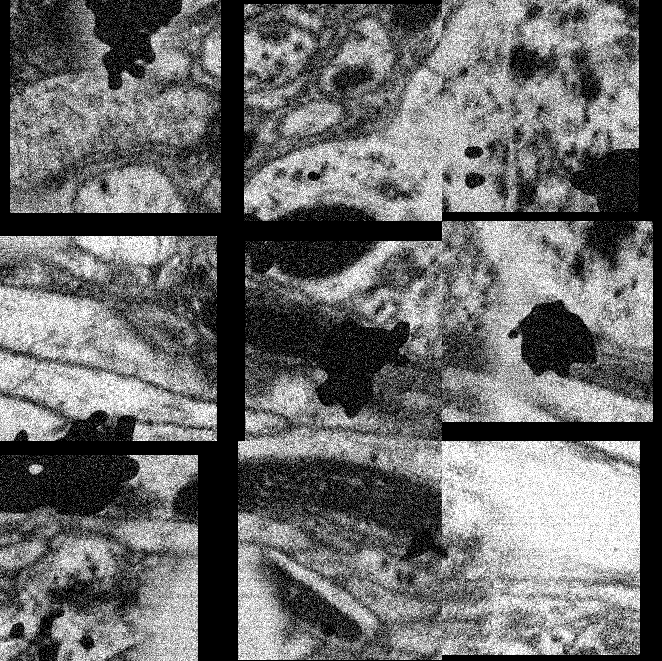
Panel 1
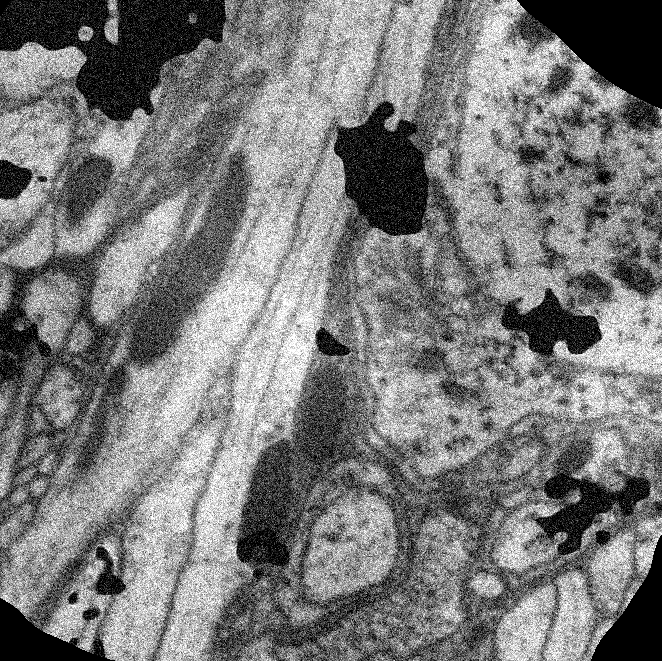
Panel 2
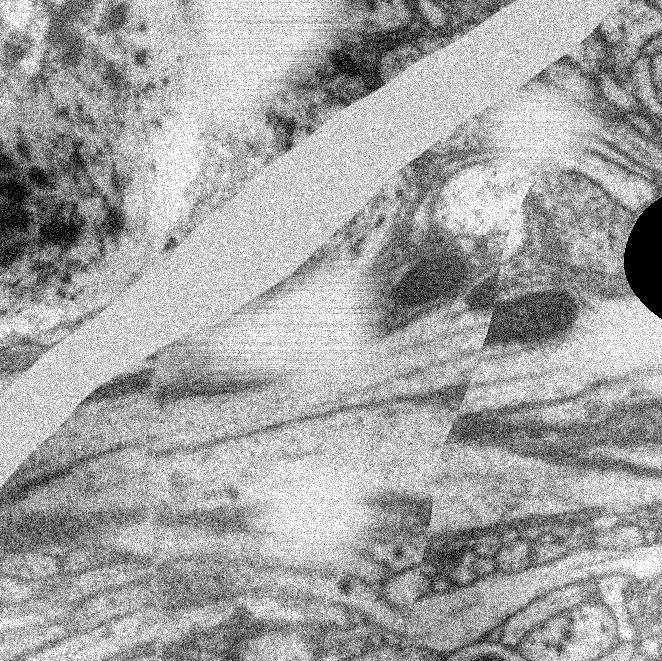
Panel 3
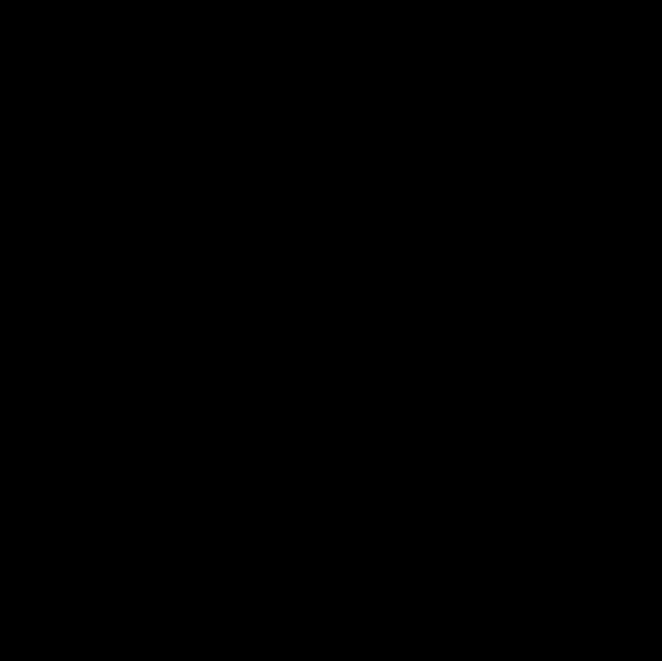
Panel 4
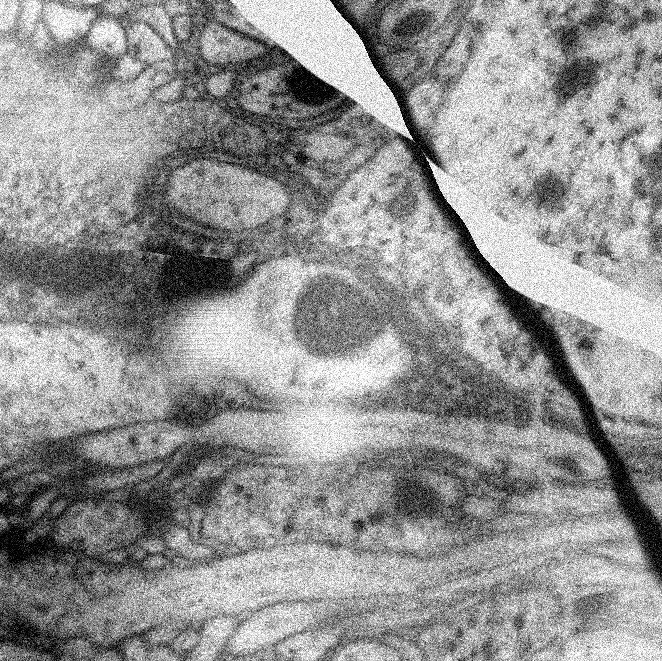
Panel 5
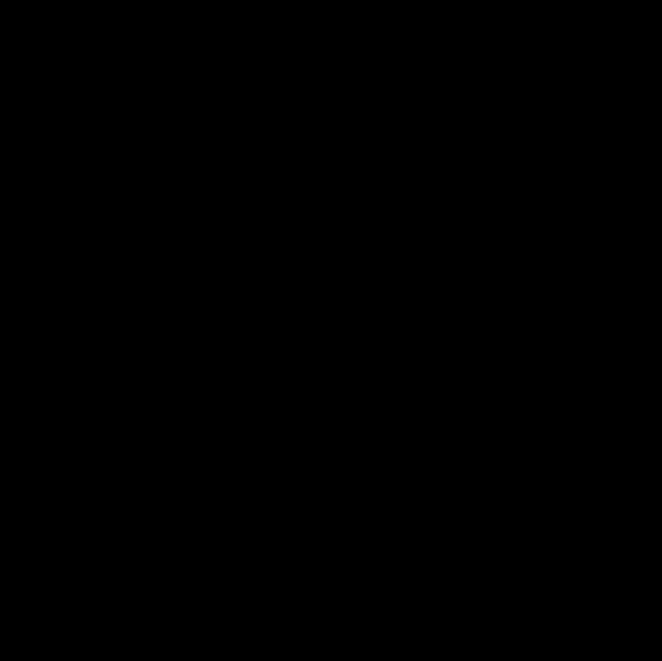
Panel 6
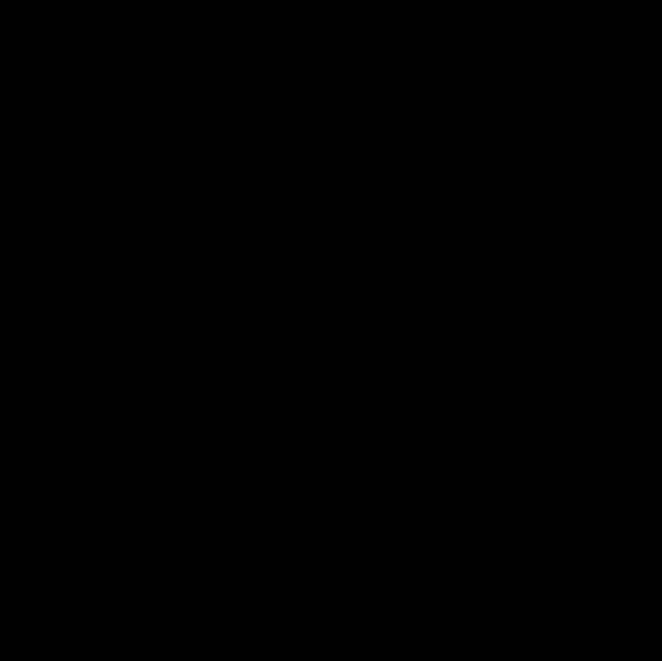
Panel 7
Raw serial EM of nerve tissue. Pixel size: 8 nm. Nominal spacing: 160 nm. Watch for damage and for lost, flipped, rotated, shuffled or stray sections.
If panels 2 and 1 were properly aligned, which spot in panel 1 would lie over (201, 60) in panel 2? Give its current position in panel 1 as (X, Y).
(462, 603)

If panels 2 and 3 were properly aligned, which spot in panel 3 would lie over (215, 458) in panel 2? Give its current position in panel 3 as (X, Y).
(504, 399)

